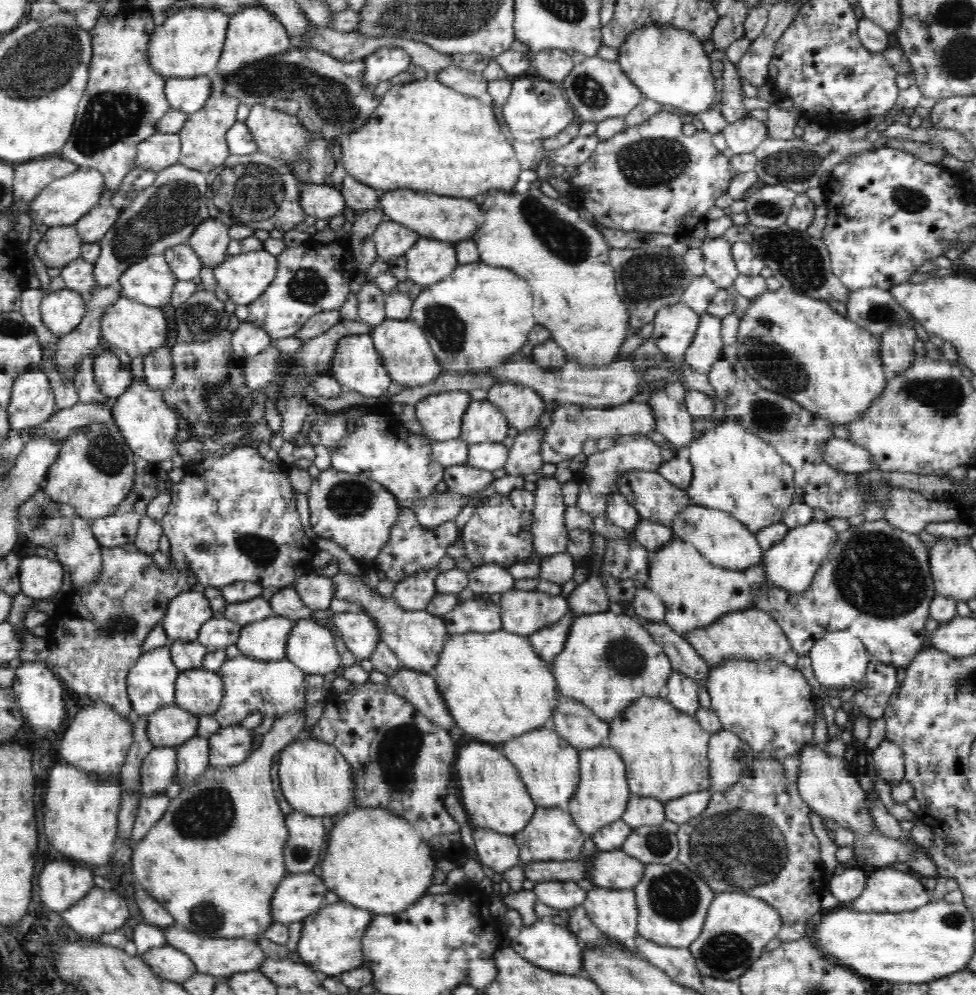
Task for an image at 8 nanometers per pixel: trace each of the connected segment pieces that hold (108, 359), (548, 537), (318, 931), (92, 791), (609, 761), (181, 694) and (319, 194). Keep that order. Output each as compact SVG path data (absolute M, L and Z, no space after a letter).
M110 349L106 350L106 353L93 356L93 359L95 381L100 392L108 399L118 399L134 382L134 377L124 368L118 355Z
M536 477L534 490L534 520L531 532L534 535L533 558L566 553L569 530L565 523L565 508L562 484L556 478Z
M340 900L322 908L313 922L304 924L297 953L304 964L325 976L339 977L342 973L363 966L362 938L373 918L365 909L358 909Z
M60 760L48 774L44 830L50 844L66 858L92 866L106 866L112 860L114 842L118 838L118 814L122 788L117 780L98 780L88 772Z
M605 744L597 748L586 748L586 751L580 750L579 769L580 782L577 792L565 806L569 809L576 826L584 835L590 837L616 820L622 819L632 794L626 780L623 758Z
M194 668L178 674L175 688L175 704L200 717L220 708L225 686L218 673Z
M301 184L301 206L308 216L330 220L342 216L346 202L341 191L328 184Z

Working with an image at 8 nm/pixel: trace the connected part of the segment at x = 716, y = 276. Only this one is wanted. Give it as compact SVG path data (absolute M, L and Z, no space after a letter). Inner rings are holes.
M720 236L705 239L701 245L705 262L705 275L720 289L733 288L734 280L741 272L731 258L731 244Z

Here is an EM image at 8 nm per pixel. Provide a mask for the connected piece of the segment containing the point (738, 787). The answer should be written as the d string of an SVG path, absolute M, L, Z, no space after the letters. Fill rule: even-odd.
M754 759L742 778L724 792L712 793L708 807L701 815L679 825L676 832L679 854L677 860L695 872L714 894L740 891L760 899L774 908L782 925L806 922L821 908L826 892L825 866L821 859L819 840L810 826L808 803L802 800L794 780L784 774L782 762L776 759Z

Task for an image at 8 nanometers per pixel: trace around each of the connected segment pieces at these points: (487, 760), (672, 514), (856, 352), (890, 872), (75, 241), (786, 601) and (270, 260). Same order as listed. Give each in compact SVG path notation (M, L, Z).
M478 742L466 744L458 754L456 772L462 790L462 804L470 816L471 826L513 836L524 830L534 816L537 804L532 800L516 767L498 748Z
M657 471L627 473L626 476L621 476L618 480L618 490L622 496L626 497L626 501L640 513L642 519L663 525L673 522L674 518L678 516L678 512L689 507L689 504L692 503L685 489L676 487L676 485L670 483Z
M783 287L776 291L764 290L760 296L751 299L750 306L739 320L734 344L738 346L738 363L759 385L794 400L805 410L826 419L830 426L848 426L861 420L886 387L879 337L847 316L838 314L825 300L788 292Z
M876 867L869 870L864 891L852 900L852 909L857 912L898 913L914 911L928 902L929 896L924 880L896 868Z
M75 225L49 227L36 246L36 254L47 268L64 268L81 256L83 240Z
M887 520L864 521L837 534L837 540L817 570L812 584L801 595L790 595L777 587L770 587L767 579L758 588L750 587L754 607L767 612L784 629L792 648L799 655L807 655L816 640L827 632L849 631L858 637L869 652L869 659L887 666L906 669L928 646L926 622L931 618L928 608L937 595L930 578L926 547L916 534L894 528Z
M256 250L228 256L213 271L232 302L249 305L274 283L277 270L277 255Z

